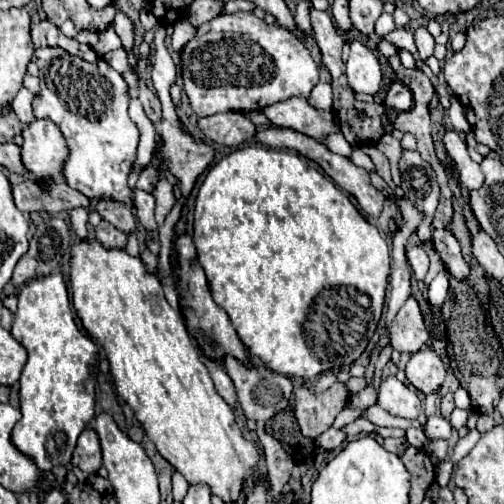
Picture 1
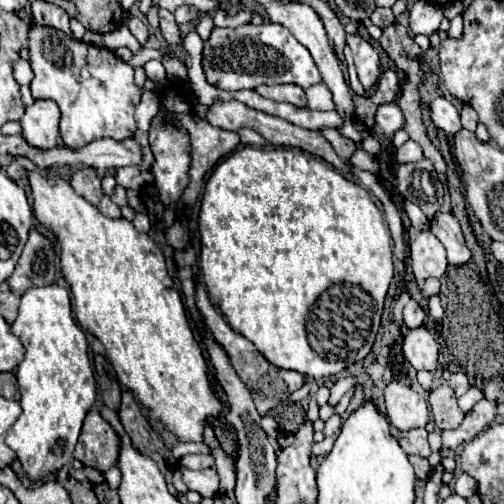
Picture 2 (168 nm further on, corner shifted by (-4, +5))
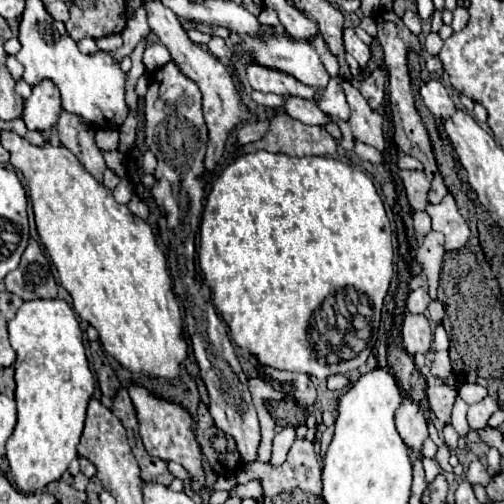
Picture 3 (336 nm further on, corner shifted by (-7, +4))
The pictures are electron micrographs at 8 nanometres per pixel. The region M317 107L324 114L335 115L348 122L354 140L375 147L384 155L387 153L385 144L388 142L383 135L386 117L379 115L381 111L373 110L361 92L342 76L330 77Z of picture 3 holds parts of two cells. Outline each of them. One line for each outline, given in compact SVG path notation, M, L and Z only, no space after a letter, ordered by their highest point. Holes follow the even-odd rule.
M342 76L330 77L320 100L317 102L317 107L324 114L335 115L348 122L351 111L343 92L342 80Z
M342 80L343 92L349 104L351 115L348 124L351 127L352 137L354 140L362 141L371 147L375 147L385 155L385 144L388 145L387 140L384 138L384 123L386 117L383 118L381 111L373 110L365 97L361 95L356 87L348 80Z

